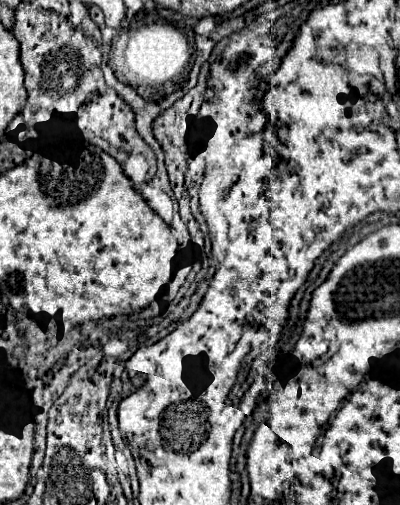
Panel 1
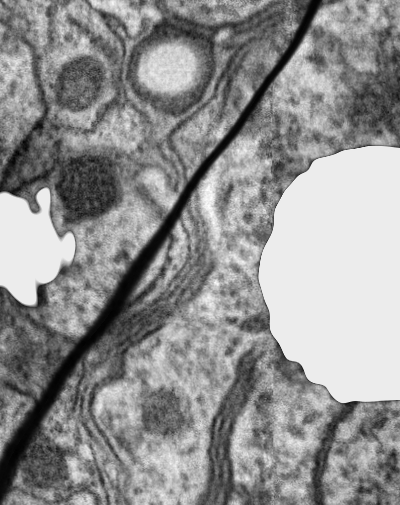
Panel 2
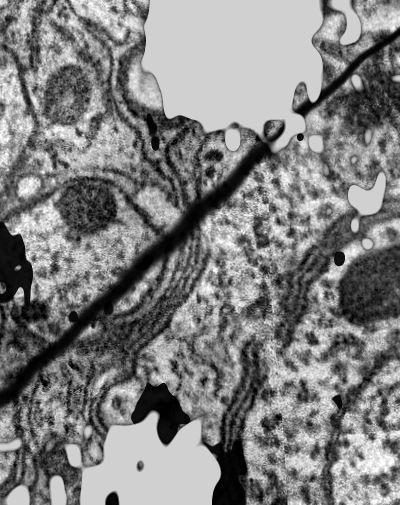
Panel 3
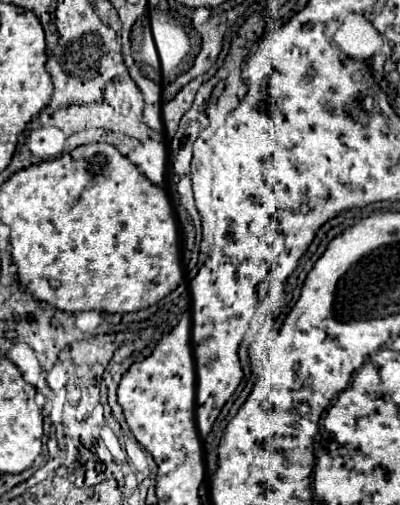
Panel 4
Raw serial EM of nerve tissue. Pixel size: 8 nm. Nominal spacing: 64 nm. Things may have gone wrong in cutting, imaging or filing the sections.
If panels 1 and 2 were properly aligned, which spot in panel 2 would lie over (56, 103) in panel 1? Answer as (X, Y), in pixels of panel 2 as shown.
(77, 115)

